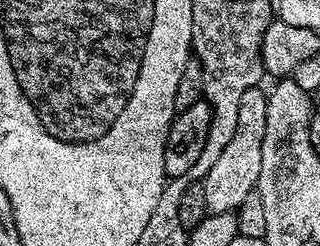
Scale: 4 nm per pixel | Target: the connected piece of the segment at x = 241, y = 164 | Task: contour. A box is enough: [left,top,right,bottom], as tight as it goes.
[201,87,267,214]

